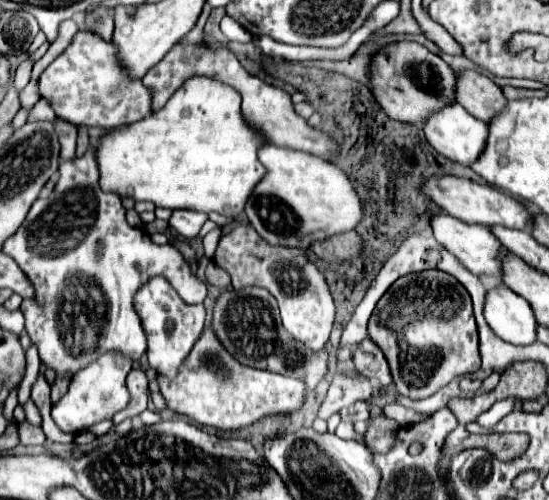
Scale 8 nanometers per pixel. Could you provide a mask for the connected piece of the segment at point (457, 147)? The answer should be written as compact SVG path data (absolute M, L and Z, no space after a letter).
M451 103L445 105L443 109L435 109L423 123L423 133L427 137L427 141L437 149L437 153L441 153L443 157L457 161L461 165L471 165L471 161L475 161L475 157L479 157L479 151L483 149L483 145L487 143L487 123L471 117L459 103Z

